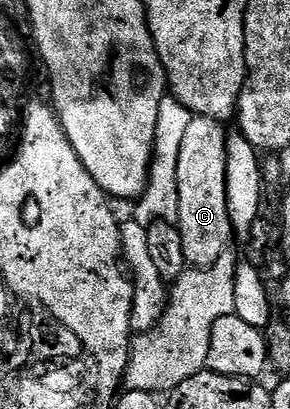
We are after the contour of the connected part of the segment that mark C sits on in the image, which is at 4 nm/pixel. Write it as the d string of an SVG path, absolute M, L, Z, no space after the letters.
M194 115L185 128L184 139L181 140L179 163L177 164L177 186L179 187L179 217L177 222L180 239L184 243L184 259L187 266L196 269L207 269L214 265L224 251L231 248L230 237L235 236L228 211L228 191L226 190L226 143L228 133L223 126L210 117Z

